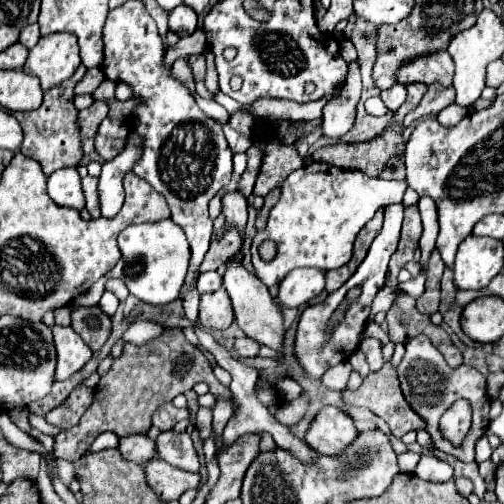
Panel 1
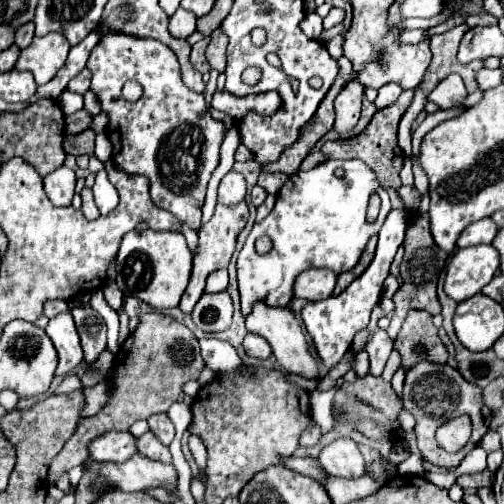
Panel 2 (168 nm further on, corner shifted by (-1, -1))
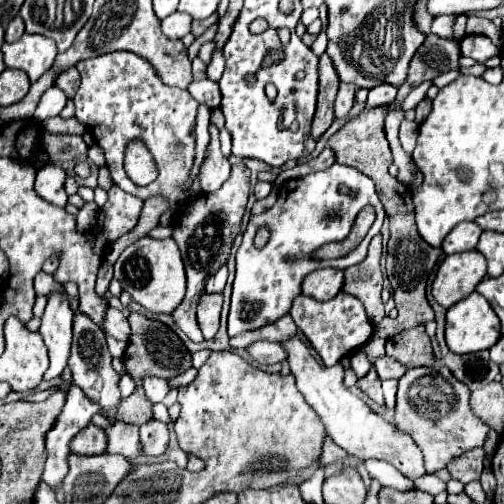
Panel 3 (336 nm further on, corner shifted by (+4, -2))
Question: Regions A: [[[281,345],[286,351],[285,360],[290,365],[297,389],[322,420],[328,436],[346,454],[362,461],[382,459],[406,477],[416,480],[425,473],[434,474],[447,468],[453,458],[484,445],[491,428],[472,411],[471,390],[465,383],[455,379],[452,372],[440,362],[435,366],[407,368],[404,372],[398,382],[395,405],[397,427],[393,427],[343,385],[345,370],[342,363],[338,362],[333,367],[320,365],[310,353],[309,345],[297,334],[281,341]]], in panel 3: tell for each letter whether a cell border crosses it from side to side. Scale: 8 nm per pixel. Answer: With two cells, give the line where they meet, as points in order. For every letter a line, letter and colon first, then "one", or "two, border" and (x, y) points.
A: two, border (396, 427), (404, 431), (421, 450), (422, 464), (427, 472)

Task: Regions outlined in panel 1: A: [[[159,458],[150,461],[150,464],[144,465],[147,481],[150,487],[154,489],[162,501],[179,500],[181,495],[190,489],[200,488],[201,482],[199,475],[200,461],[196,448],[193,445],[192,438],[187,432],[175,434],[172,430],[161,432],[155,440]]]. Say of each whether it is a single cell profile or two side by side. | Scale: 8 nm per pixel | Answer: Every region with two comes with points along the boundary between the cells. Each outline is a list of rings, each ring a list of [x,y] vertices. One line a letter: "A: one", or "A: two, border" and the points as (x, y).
A: two, border (159, 458), (179, 468), (197, 473)

